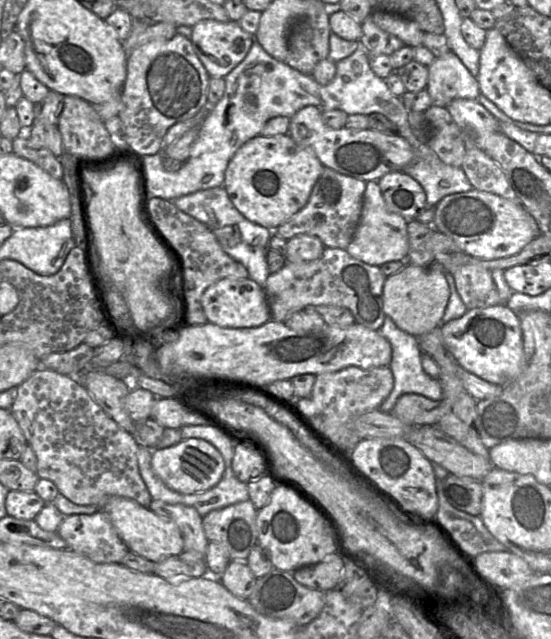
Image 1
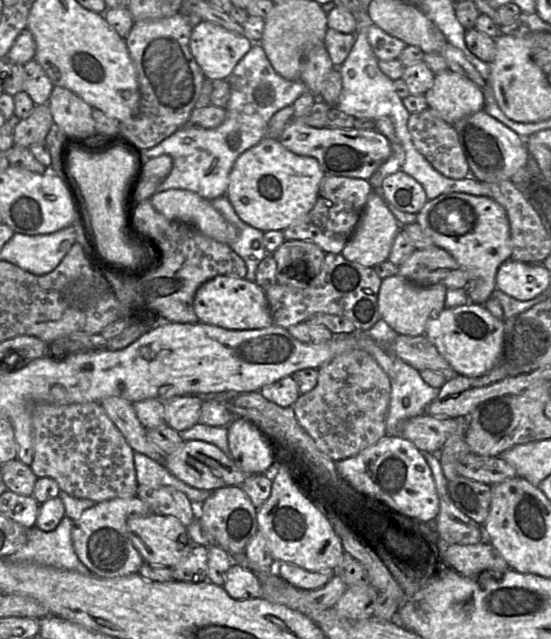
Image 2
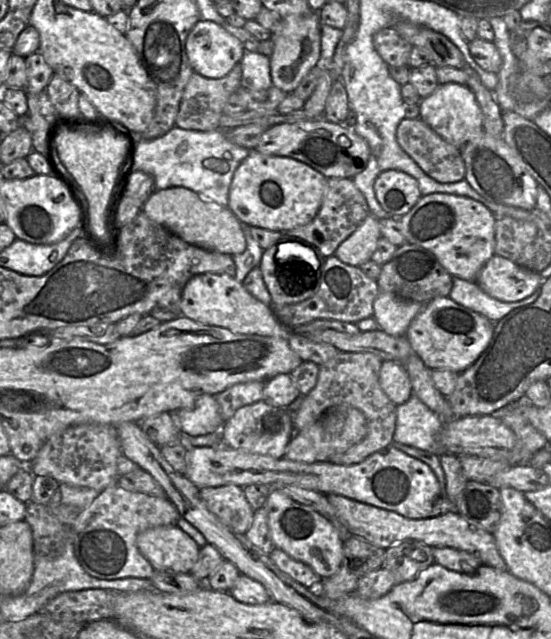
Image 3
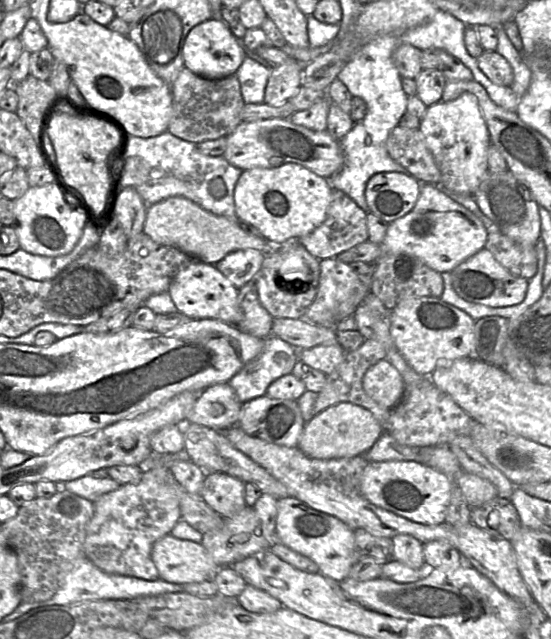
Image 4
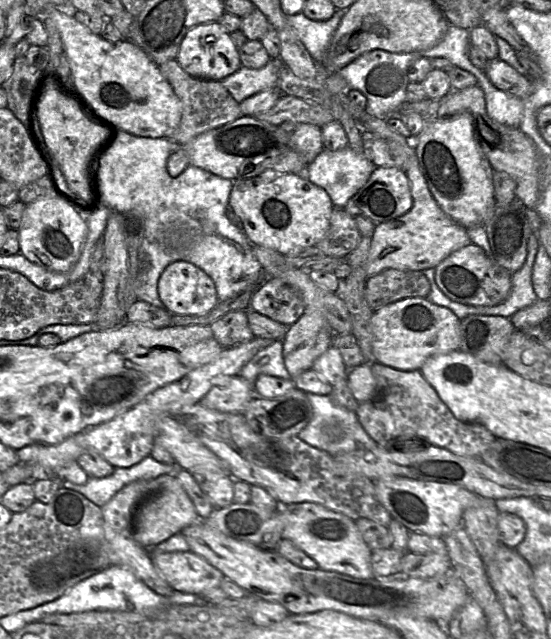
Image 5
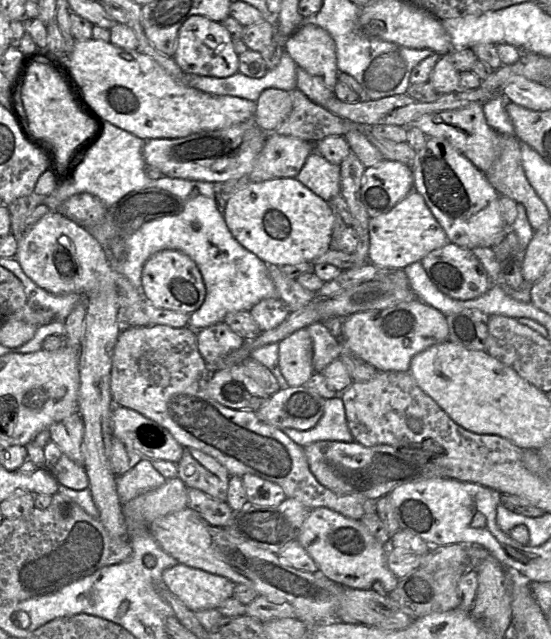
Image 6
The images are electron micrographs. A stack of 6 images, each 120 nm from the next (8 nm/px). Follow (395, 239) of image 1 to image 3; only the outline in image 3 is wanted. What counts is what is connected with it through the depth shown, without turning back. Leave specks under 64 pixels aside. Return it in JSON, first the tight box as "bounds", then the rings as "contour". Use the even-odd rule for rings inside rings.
{"bounds":[334,213,382,267],"contour":[[[370,213],[362,224],[339,245],[334,255],[346,264],[358,267],[370,261],[377,242],[382,237],[379,221],[379,218]]]}

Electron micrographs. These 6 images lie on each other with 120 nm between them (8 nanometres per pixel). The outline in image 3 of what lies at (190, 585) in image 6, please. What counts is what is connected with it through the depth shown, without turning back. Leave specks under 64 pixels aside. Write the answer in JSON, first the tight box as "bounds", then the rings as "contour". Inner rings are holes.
{"bounds":[136,524,200,573],"contour":[[[176,524],[140,532],[136,545],[155,570],[175,573],[189,573],[200,550],[197,543]]]}

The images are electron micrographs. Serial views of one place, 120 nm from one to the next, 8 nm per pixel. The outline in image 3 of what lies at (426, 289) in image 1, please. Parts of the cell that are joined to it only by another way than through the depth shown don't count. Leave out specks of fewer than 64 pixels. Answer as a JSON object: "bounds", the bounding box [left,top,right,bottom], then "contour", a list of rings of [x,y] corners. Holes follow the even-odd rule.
{"bounds":[372,291,424,336],"contour":[[[380,291],[373,304],[372,317],[377,321],[380,330],[392,336],[405,336],[409,325],[424,304]]]}

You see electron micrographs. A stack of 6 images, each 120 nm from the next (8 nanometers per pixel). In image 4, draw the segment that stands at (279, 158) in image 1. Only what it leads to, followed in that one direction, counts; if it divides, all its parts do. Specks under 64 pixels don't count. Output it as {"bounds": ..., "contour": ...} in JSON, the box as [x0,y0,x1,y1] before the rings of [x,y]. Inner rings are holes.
{"bounds":[235,163,332,244],"contour":[[[295,163],[276,168],[251,168],[242,171],[235,185],[235,212],[238,220],[255,226],[271,244],[297,242],[324,222],[332,190],[326,178]]]}

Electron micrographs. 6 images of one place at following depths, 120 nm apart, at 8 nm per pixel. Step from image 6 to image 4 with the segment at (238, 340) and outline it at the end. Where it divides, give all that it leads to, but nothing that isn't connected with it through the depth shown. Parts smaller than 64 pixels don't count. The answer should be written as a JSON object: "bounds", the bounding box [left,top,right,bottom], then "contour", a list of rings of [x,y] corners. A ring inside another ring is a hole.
{"bounds":[234,278,275,339],"contour":[[[254,278],[238,290],[237,302],[241,320],[234,326],[241,332],[257,338],[266,339],[271,336],[275,318],[260,303]]]}

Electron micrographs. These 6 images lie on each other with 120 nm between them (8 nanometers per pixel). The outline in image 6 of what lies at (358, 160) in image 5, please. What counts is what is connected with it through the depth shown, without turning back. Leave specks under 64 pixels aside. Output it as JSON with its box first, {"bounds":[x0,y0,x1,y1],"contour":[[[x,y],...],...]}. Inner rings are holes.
{"bounds":[295,151,341,202],"contour":[[[313,151],[295,178],[330,202],[341,192],[340,171],[340,165],[330,163],[320,153]]]}

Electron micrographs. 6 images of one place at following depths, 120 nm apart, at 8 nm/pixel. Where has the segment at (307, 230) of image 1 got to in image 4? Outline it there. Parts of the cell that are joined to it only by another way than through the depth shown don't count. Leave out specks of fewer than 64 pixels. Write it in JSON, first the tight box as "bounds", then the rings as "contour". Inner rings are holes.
{"bounds":[299,189,368,260],"contour":[[[333,189],[331,201],[324,222],[308,235],[299,238],[302,244],[313,256],[319,260],[335,258],[340,253],[347,251],[368,240],[367,212],[359,207],[356,202],[343,191]]]}

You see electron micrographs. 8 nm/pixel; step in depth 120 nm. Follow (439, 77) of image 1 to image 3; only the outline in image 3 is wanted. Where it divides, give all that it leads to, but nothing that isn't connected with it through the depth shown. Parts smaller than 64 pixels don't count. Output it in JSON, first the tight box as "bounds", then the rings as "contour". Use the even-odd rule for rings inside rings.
{"bounds":[420,84,483,146],"contour":[[[440,84],[428,97],[421,99],[420,119],[450,144],[464,146],[483,131],[483,114],[475,94],[466,85]]]}

